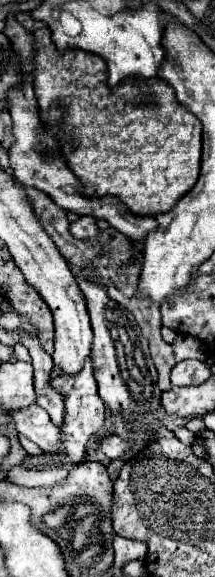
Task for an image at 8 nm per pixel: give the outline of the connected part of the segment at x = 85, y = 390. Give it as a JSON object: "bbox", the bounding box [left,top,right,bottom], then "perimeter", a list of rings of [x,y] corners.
{"bbox":[22,359,104,469],"perimeter":[[[92,359],[84,365],[84,369],[78,375],[60,375],[60,377],[50,381],[50,387],[60,391],[60,395],[64,399],[64,431],[60,431],[62,445],[60,445],[60,451],[54,451],[52,455],[42,453],[42,455],[34,455],[34,457],[26,457],[22,463],[26,469],[42,469],[42,467],[50,467],[50,465],[60,467],[60,465],[82,463],[90,437],[104,427],[104,403],[98,395]]]}

